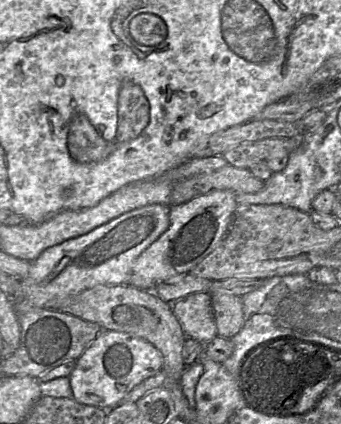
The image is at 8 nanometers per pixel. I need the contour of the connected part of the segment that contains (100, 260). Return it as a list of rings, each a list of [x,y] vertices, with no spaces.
[[[150,204],[127,212],[82,236],[68,239],[43,251],[30,262],[26,278],[20,280],[19,295],[35,308],[59,309],[65,299],[98,285],[129,284],[138,256],[169,227],[170,206]]]

